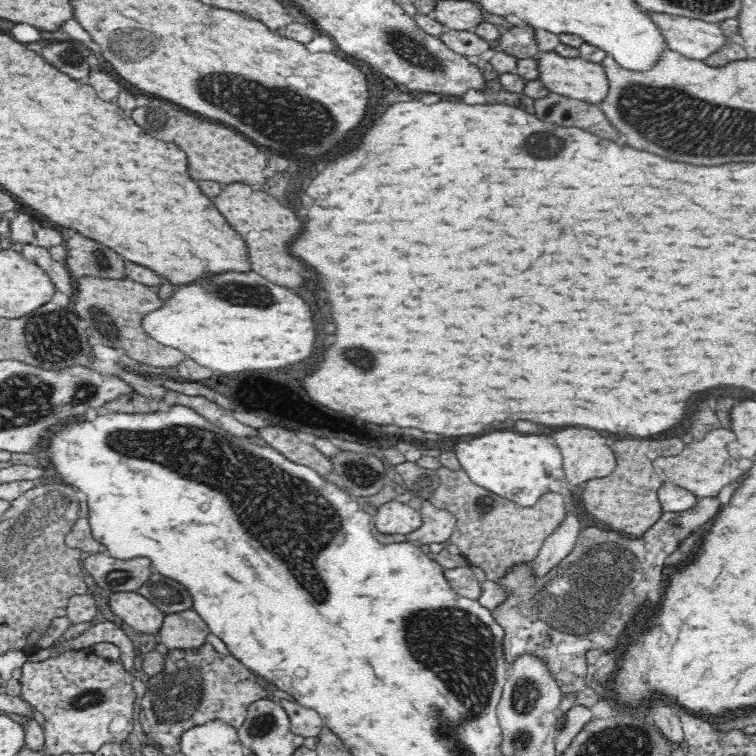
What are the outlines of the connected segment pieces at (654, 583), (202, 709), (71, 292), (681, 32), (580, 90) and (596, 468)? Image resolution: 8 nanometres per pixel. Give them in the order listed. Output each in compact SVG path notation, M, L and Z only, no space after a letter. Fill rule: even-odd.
M714 496L714 498L699 498L696 506L693 506L684 512L663 513L663 515L660 517L660 520L655 522L640 538L630 537L628 539L623 539L620 533L616 533L616 531L605 531L598 528L586 528L586 530L581 529L573 551L557 567L554 567L545 577L534 579L534 577L532 577L532 573L530 573L530 564L528 563L523 564L523 566L514 567L511 571L508 571L499 580L499 583L503 584L503 586L507 588L509 597L500 605L500 607L493 611L496 621L499 622L500 627L502 627L502 629L504 629L506 632L507 639L503 650L505 651L505 659L507 660L507 664L513 660L516 660L516 657L522 656L525 653L539 654L539 656L542 656L543 659L547 661L548 668L551 669L552 675L554 675L556 681L559 682L560 689L564 691L564 694L576 692L577 704L584 705L590 709L595 703L601 700L602 697L597 688L590 688L585 682L587 676L587 652L591 649L612 652L619 644L620 638L624 635L624 630L629 626L629 622L632 621L632 616L636 616L636 612L640 612L640 608L644 609L645 611L652 610L652 608L654 608L656 600L660 600L660 586L662 586L663 580L662 567L664 561L679 547L679 544L687 536L690 536L694 531L697 531L710 522L719 512L722 506L724 505L722 502L720 502L720 498L717 496Z
M208 642L196 652L169 650L164 671L146 683L138 720L154 747L166 753L182 752L180 739L189 728L220 719L239 729L247 716L248 705L267 696L262 682L236 657L216 652Z
M38 244L23 245L21 255L50 275L55 288L73 299L75 311L84 320L86 329L90 328L89 335L94 341L109 347L123 348L132 360L139 361L141 368L146 364L158 368L174 368L188 357L178 349L160 344L144 330L144 318L151 312L158 311L164 302L154 288L128 278L74 278L66 265L53 260L48 249Z
M651 13L651 16L662 28L669 48L689 59L705 61L732 43L722 32L720 23L664 13Z
M556 51L540 52L538 59L539 79L550 92L573 98L585 103L602 103L608 96L609 80L607 72L601 63L595 63L578 56L576 58L564 58Z
M566 428L566 430L556 432L552 438L556 440L556 446L562 450L564 462L568 462L568 464L564 464L564 474L568 476L570 488L582 486L580 482L586 482L586 480L592 480L592 478L604 478L616 466L616 456L614 456L612 448L608 446L608 440L604 436L600 436L596 430Z

